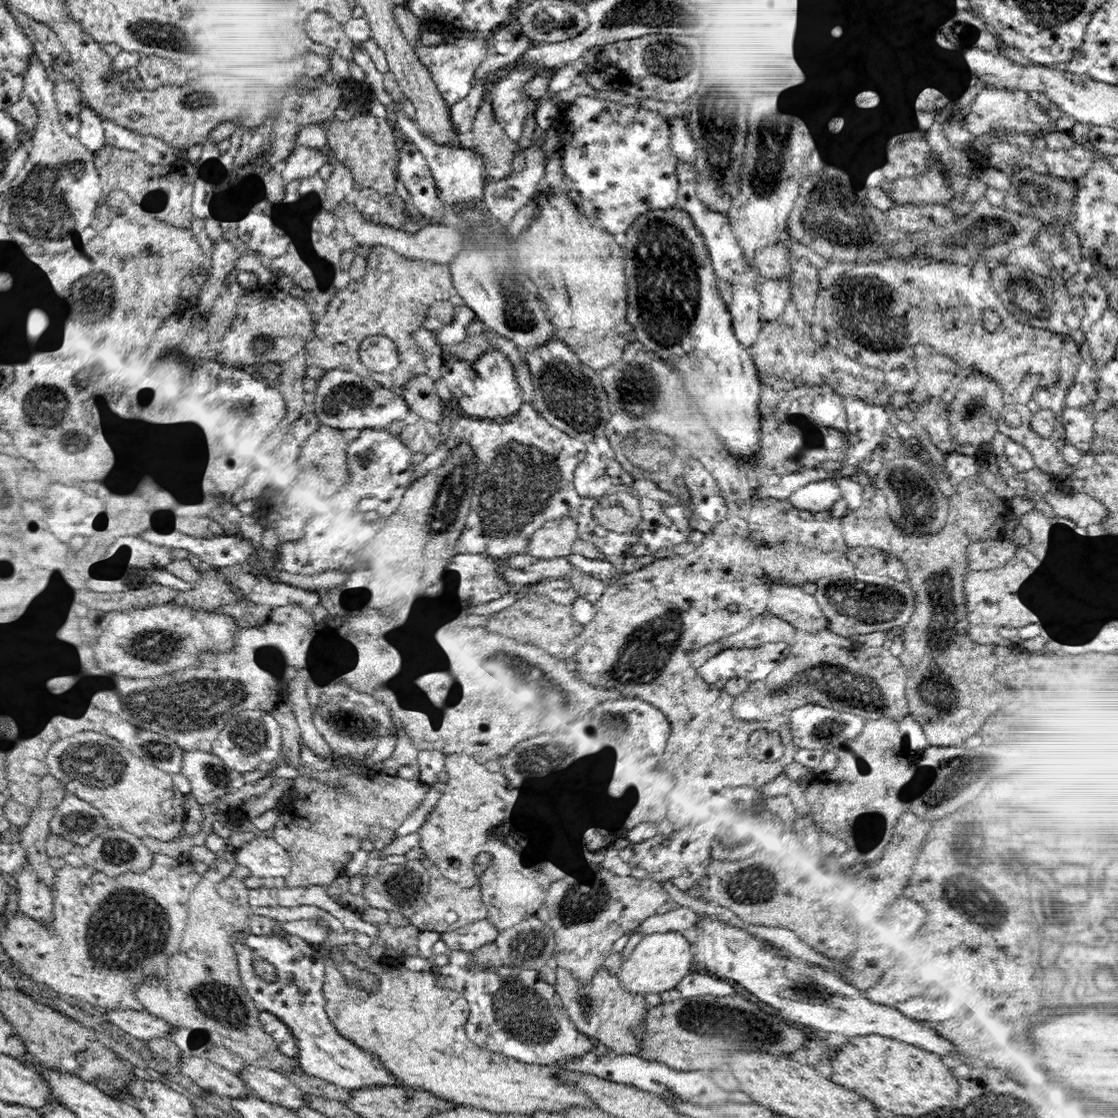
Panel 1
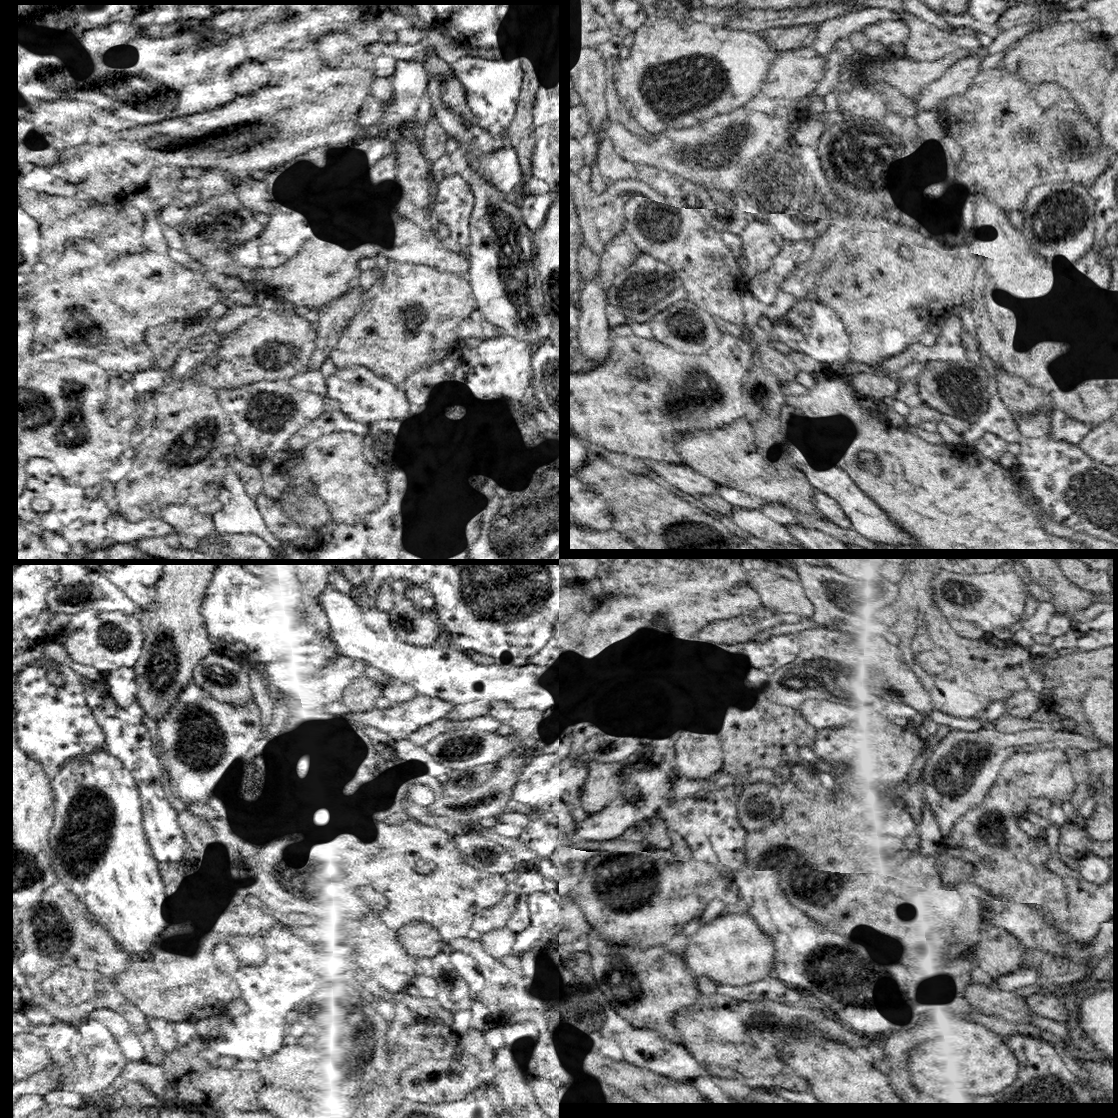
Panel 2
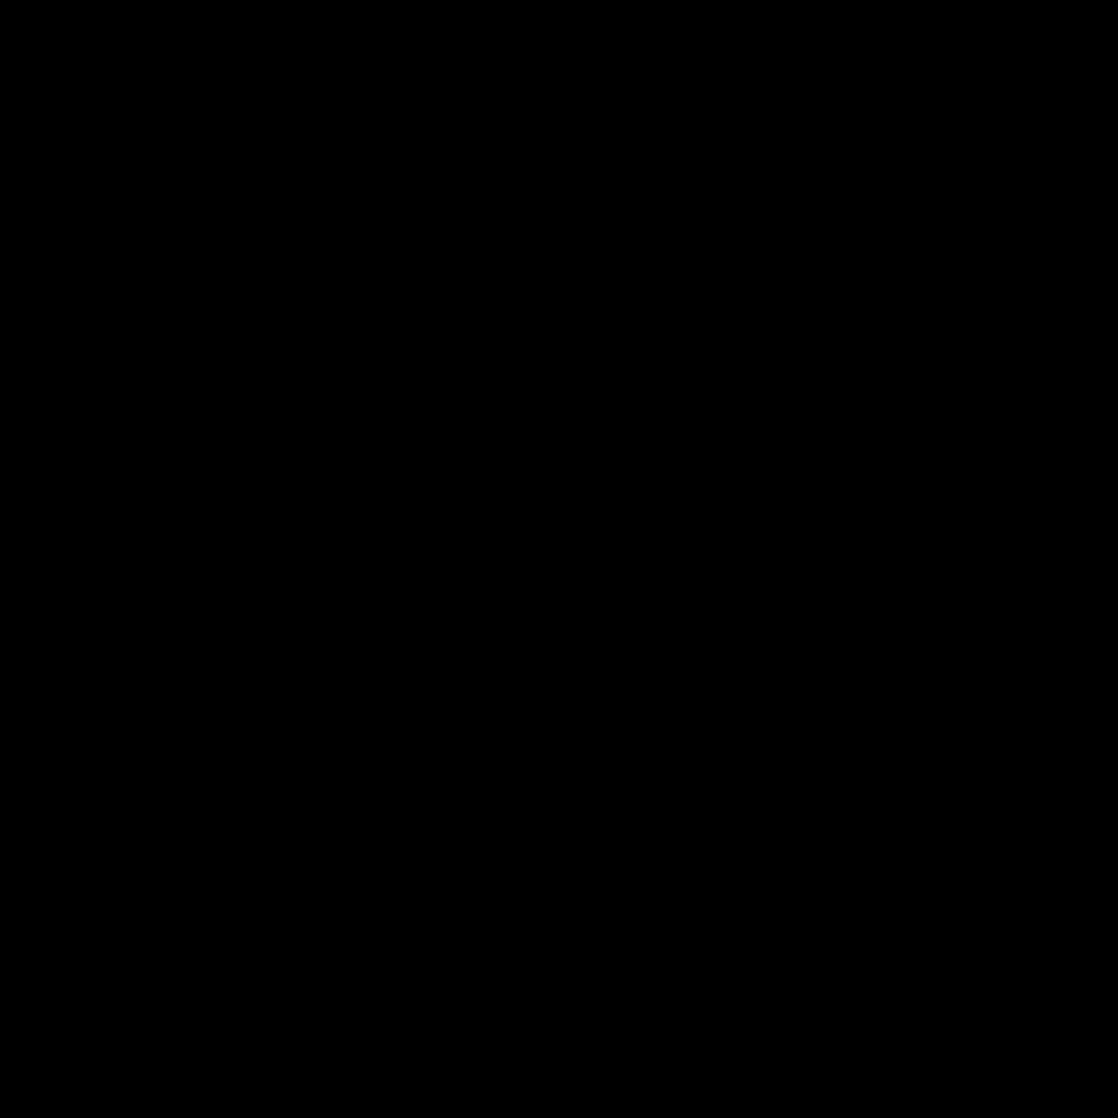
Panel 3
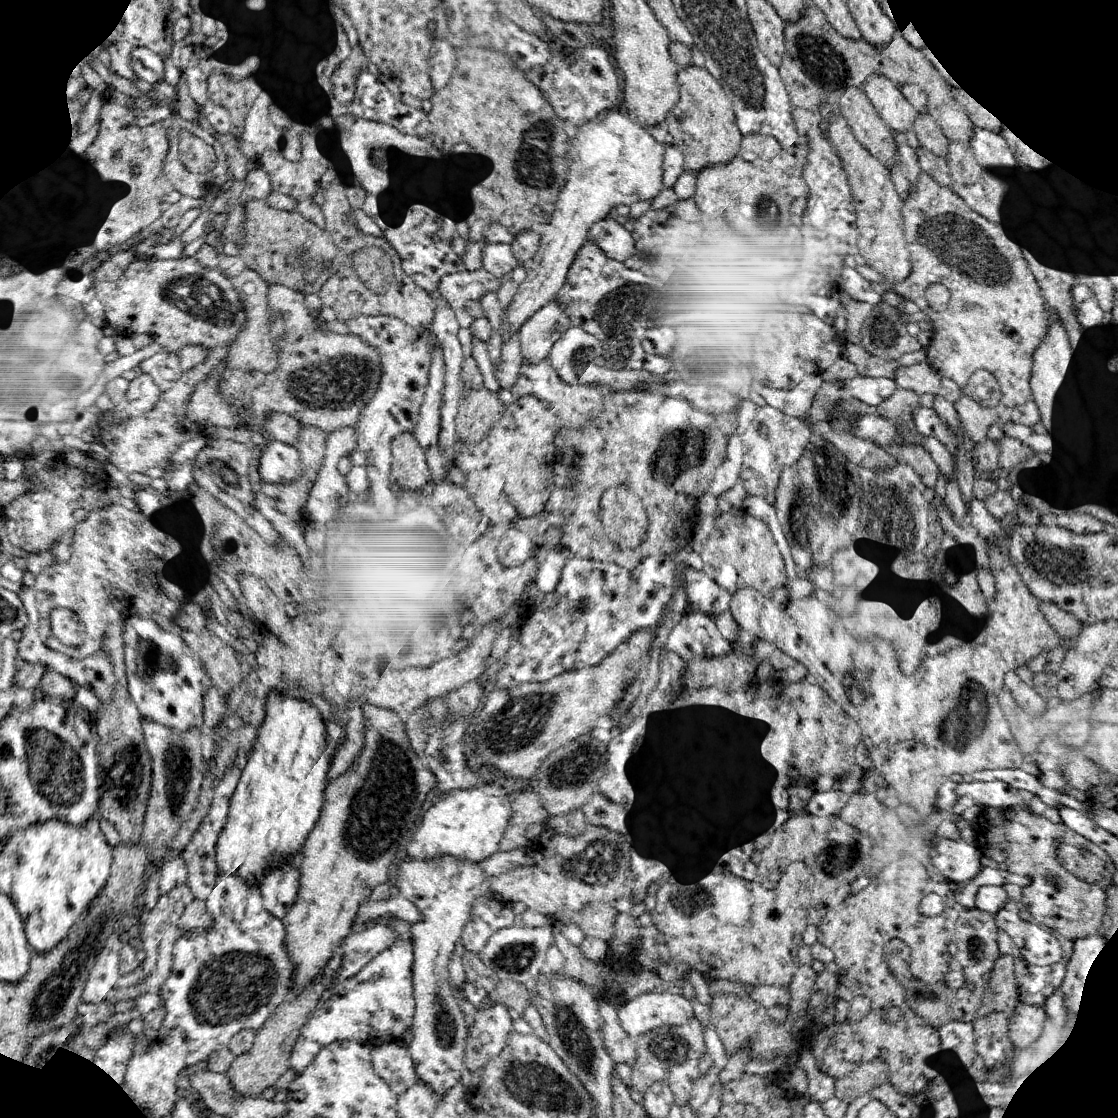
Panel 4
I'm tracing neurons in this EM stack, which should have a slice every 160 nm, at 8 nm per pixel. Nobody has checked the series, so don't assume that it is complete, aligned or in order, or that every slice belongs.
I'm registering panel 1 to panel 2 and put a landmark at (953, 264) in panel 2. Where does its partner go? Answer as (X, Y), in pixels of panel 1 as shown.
(392, 798)

